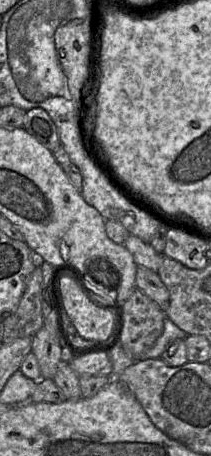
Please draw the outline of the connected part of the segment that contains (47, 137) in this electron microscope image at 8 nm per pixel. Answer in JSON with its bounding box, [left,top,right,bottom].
[23,108,61,152]

